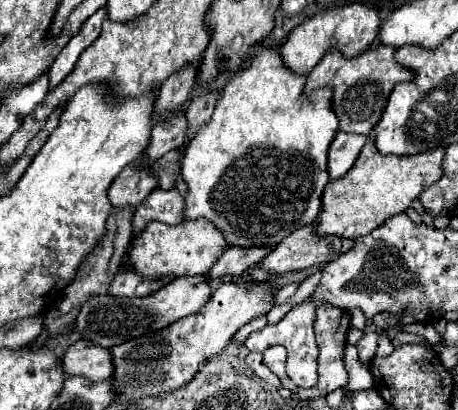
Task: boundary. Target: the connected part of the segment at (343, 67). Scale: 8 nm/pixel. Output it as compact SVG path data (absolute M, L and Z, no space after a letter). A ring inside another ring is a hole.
M377 45L377 47L371 47L367 53L361 53L353 59L343 59L343 53L339 49L331 49L325 53L319 65L307 75L305 93L319 87L333 87L335 91L333 109L341 123L339 129L345 133L371 135L383 115L383 109L389 101L393 87L399 81L411 81L411 77L415 75L415 71L403 65L399 67L399 63L395 61L395 51L397 51L395 47Z

